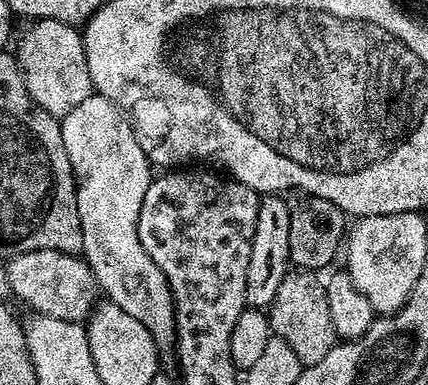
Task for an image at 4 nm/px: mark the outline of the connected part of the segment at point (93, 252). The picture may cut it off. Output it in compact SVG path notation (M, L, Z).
M92 95L61 118L61 135L75 172L77 215L81 215L83 232L81 256L93 271L96 286L153 335L164 362L174 362L175 300L161 267L141 247L137 231L141 203L153 180L153 166L137 143L130 116L107 97Z

